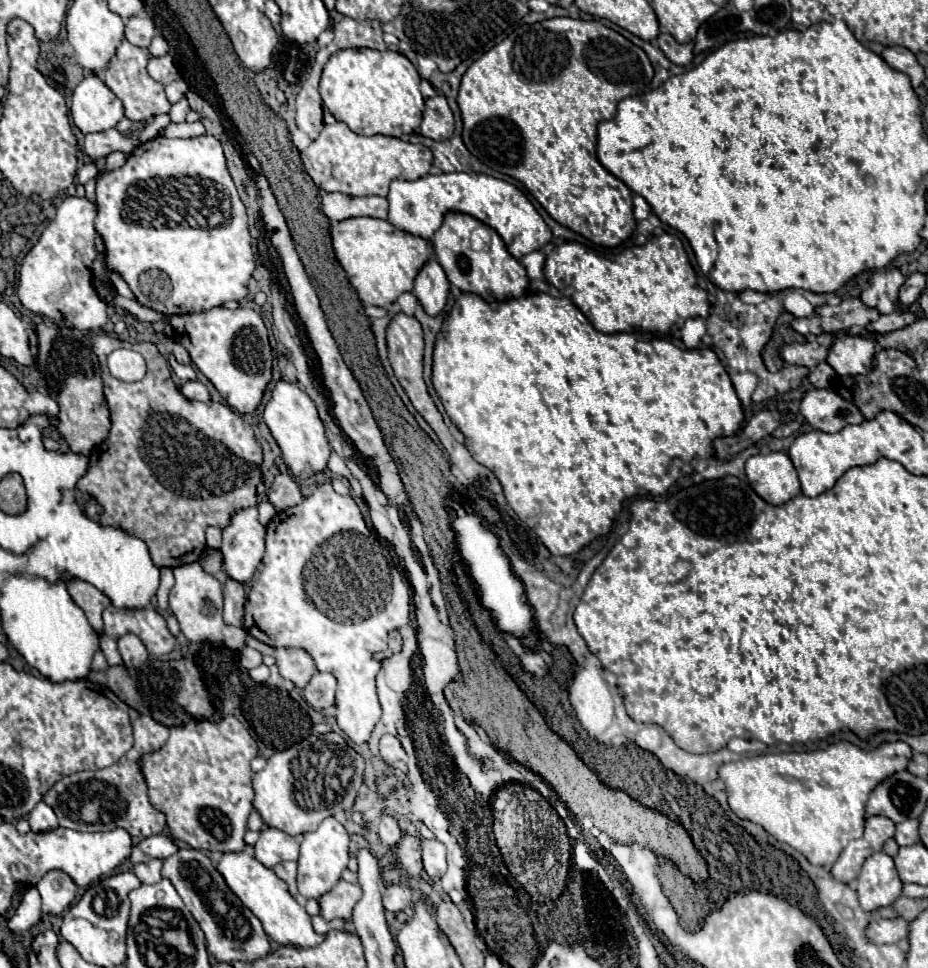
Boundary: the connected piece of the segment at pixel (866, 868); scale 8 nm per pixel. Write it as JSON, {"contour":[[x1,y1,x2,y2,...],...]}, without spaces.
{"contour":[[874,852,866,858,858,876,856,892,860,906,866,912,872,912,880,906,890,906,902,894,902,882,888,854]]}

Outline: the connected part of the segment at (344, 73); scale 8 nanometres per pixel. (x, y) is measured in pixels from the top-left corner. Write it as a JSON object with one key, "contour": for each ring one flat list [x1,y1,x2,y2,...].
{"contour":[[344,48,330,56,320,78,320,96,330,114,346,122,350,130,362,136,402,136,412,134,420,126,424,98,420,94,420,74,416,66,392,50]]}

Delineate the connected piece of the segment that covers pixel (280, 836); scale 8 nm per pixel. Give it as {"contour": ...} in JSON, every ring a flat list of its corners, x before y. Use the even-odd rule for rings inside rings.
{"contour":[[264,828,256,842,256,860,266,868,274,868,286,860,298,860,298,842,282,830]]}

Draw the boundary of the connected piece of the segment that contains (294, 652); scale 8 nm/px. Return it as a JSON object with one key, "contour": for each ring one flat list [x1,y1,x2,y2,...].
{"contour":[[248,636,248,646,260,650,262,654,270,654,276,658,276,666,280,668,280,676,294,682,298,688,304,688,310,678,318,672,312,656,300,648,272,648,262,642,256,642]]}

